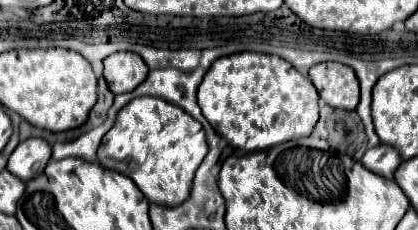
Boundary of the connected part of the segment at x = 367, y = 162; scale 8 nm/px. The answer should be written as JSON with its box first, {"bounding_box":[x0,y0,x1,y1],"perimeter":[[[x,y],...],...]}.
{"bounding_box":[361,145,401,179],"perimeter":[[[377,145],[377,147],[365,151],[361,163],[365,167],[369,167],[373,173],[381,175],[381,177],[393,179],[393,173],[399,167],[401,157],[399,157],[399,153],[393,147],[389,147],[389,145]]]}

